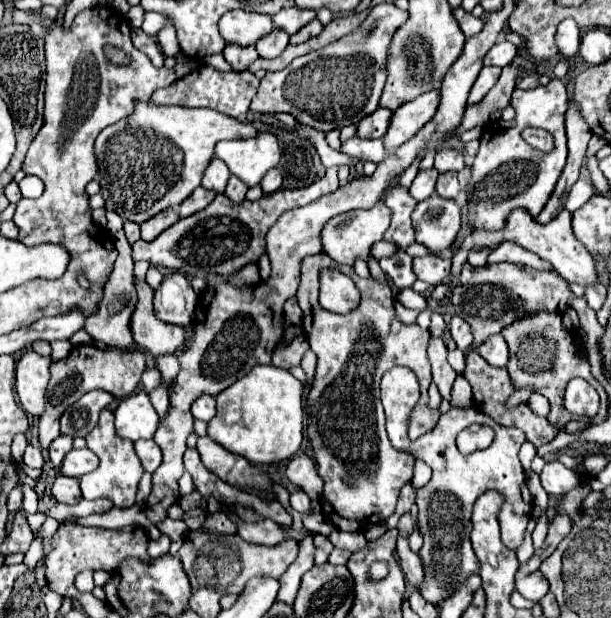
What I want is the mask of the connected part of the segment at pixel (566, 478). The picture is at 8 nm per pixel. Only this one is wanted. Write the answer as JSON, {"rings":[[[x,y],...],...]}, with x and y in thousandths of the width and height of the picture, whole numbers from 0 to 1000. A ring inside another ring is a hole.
{"rings":[[[913,746],[894,749],[894,756],[884,765],[884,775],[887,775],[890,794],[897,801],[910,801],[910,804],[920,804],[923,798],[933,794],[933,788],[943,788],[949,782],[949,772]]]}

